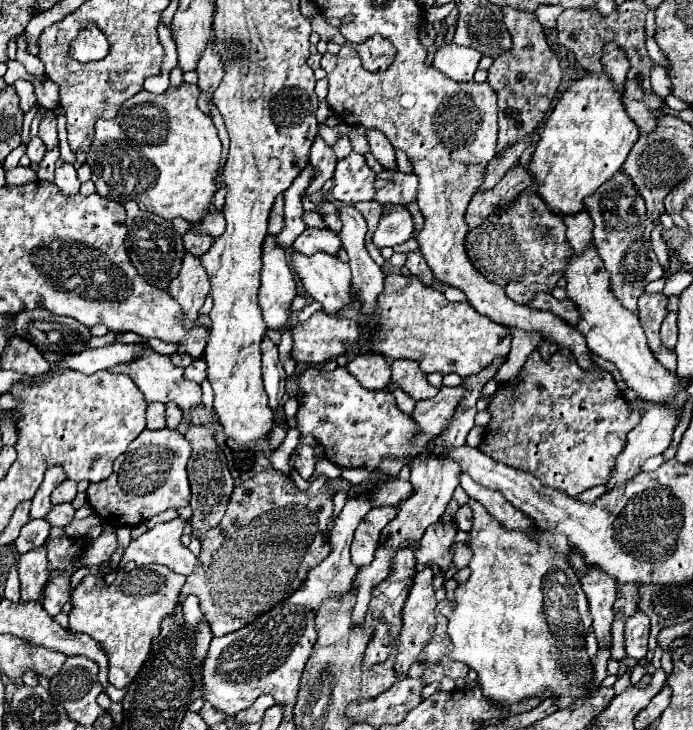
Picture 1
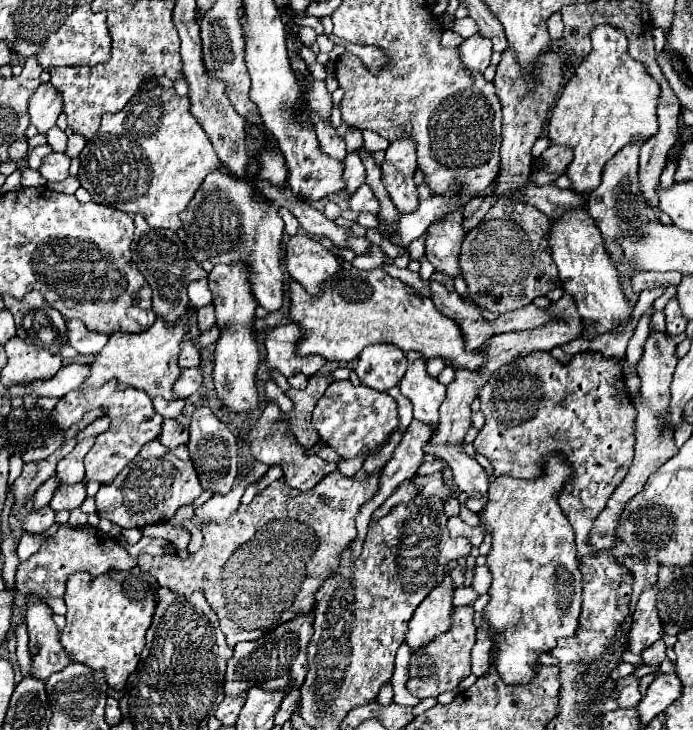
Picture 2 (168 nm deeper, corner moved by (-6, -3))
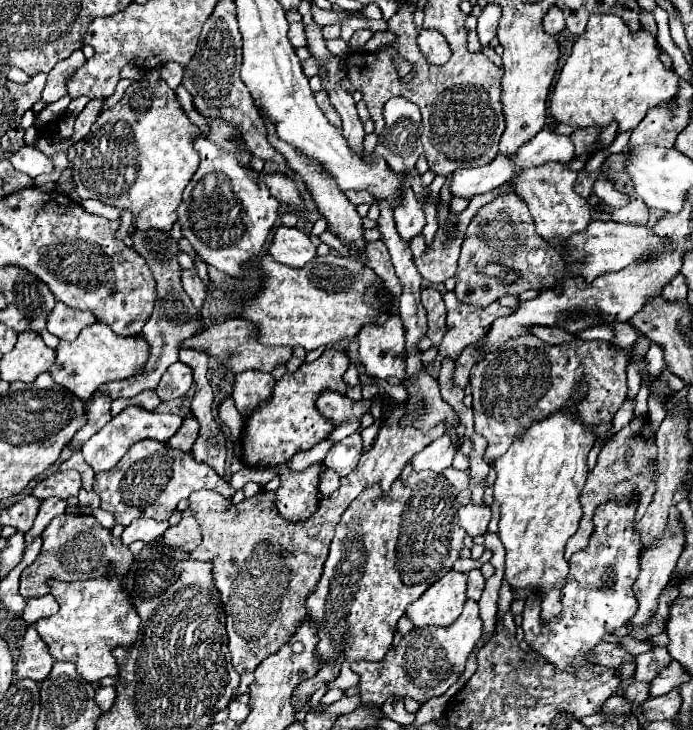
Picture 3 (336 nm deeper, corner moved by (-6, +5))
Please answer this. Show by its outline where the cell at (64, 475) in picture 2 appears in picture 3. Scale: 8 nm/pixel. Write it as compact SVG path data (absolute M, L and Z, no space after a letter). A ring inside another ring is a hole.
M94 393L94 399L92 399L90 409L88 409L88 423L74 435L74 439L70 443L70 447L74 451L80 451L80 447L112 419L110 403L112 403L112 399L106 397L104 393Z

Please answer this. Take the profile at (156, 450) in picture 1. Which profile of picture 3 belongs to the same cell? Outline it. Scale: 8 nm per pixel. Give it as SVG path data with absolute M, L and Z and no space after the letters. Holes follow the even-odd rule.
M138 441L134 443L126 457L114 469L94 475L94 491L102 499L102 509L110 511L116 517L116 523L128 527L134 519L150 517L156 521L166 521L176 511L180 499L190 497L190 493L210 489L222 497L232 499L236 489L228 481L218 477L208 465L196 463L192 453L172 449L168 443L158 441Z

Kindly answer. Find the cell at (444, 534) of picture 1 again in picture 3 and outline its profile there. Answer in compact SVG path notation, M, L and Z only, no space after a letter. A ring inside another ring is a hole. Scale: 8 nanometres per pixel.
M468 503L468 505L460 507L458 517L460 517L460 525L466 529L466 533L476 537L476 535L484 535L486 533L490 517L492 517L492 511L484 503L482 505Z

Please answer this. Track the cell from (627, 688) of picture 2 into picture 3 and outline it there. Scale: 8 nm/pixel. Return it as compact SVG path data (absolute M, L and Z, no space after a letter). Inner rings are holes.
M656 645L654 649L636 657L636 677L638 677L638 681L650 683L670 663L672 663L672 657L666 653L666 647Z

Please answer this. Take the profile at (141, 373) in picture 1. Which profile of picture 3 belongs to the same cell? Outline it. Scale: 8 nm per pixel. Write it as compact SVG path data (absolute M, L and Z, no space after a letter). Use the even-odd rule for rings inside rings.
M94 323L84 327L74 341L60 341L56 347L56 363L50 367L50 373L56 383L70 389L76 397L88 401L94 391L110 381L128 379L142 371L148 359L148 343L144 337L122 337L116 335L108 325Z

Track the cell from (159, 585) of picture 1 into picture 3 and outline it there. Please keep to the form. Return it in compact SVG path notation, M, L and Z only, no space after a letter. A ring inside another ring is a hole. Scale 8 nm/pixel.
M112 575L76 583L50 581L50 593L58 601L60 611L34 623L42 641L48 643L50 655L56 661L72 661L80 677L88 683L98 683L102 677L116 675L118 663L112 649L118 645L130 647L140 627L140 617L122 589L122 579Z

